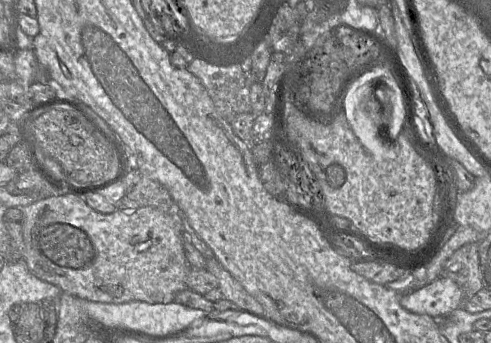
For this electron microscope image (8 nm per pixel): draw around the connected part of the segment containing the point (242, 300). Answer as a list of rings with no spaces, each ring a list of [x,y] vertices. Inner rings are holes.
[[[216,257],[206,259],[206,269],[218,279],[223,298],[233,302],[239,307],[237,309],[266,316],[263,306],[221,265]]]

